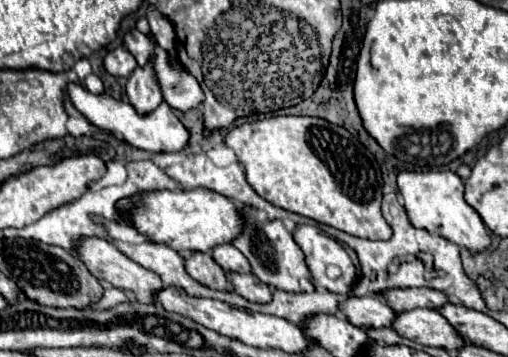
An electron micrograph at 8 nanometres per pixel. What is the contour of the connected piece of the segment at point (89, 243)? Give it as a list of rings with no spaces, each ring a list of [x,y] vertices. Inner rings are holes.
[[[98,237],[82,239],[80,245],[78,245],[78,249],[74,249],[74,255],[88,267],[88,271],[90,271],[96,279],[108,281],[108,283],[112,283],[112,285],[118,287],[118,289],[124,289],[124,291],[134,293],[136,301],[140,301],[140,303],[144,303],[144,305],[152,305],[152,303],[156,301],[154,295],[164,289],[162,279],[160,279],[154,271],[144,269],[142,265],[130,261],[130,259],[128,259],[126,255],[122,255],[112,243],[108,243],[108,241],[104,241],[104,239],[98,239]]]

